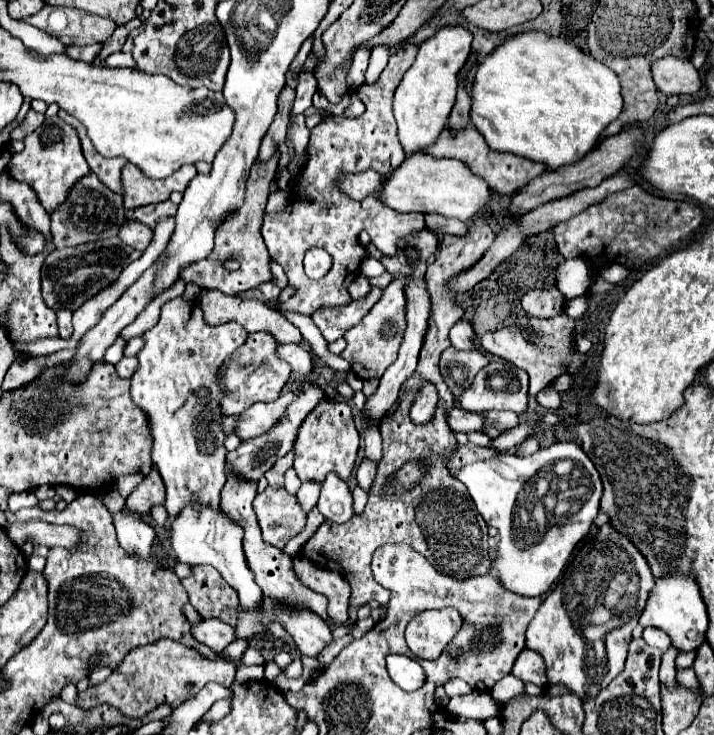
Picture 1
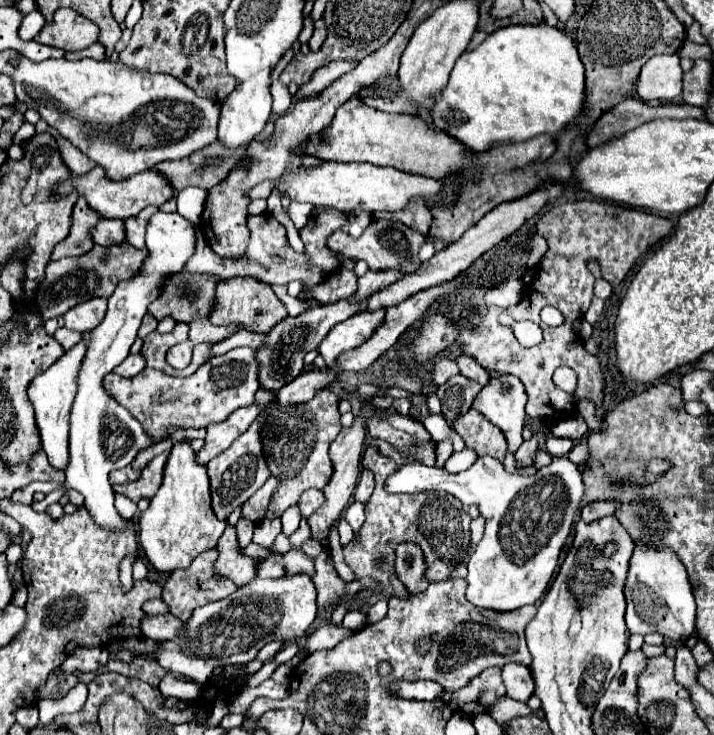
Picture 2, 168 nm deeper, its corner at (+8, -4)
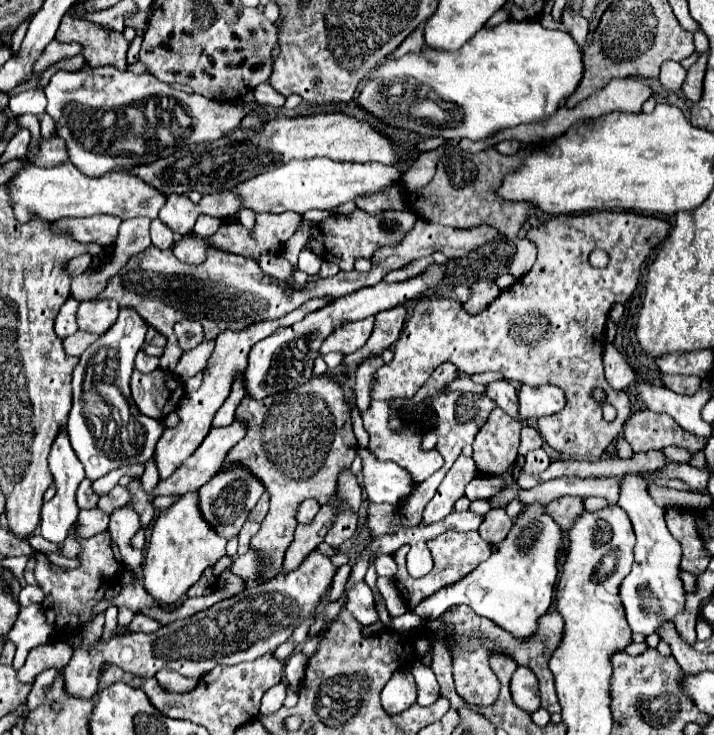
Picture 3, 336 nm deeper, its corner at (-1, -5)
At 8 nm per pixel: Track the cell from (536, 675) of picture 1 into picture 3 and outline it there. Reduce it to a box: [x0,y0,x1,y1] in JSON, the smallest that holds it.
[510,666,540,712]

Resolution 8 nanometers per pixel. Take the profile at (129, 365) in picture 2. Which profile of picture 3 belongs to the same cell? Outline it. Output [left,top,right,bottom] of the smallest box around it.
[136,350,160,372]

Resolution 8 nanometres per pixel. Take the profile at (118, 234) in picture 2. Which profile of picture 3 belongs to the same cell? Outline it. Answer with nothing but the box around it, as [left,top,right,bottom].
[54,216,118,246]

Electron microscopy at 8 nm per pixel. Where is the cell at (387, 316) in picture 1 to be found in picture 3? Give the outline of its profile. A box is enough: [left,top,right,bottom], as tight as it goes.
[320,318,374,354]

